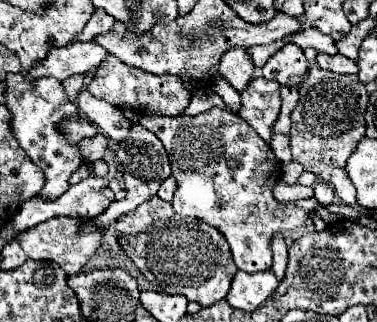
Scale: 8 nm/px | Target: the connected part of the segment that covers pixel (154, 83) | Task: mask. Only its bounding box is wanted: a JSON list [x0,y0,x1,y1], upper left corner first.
[89,54,191,116]

